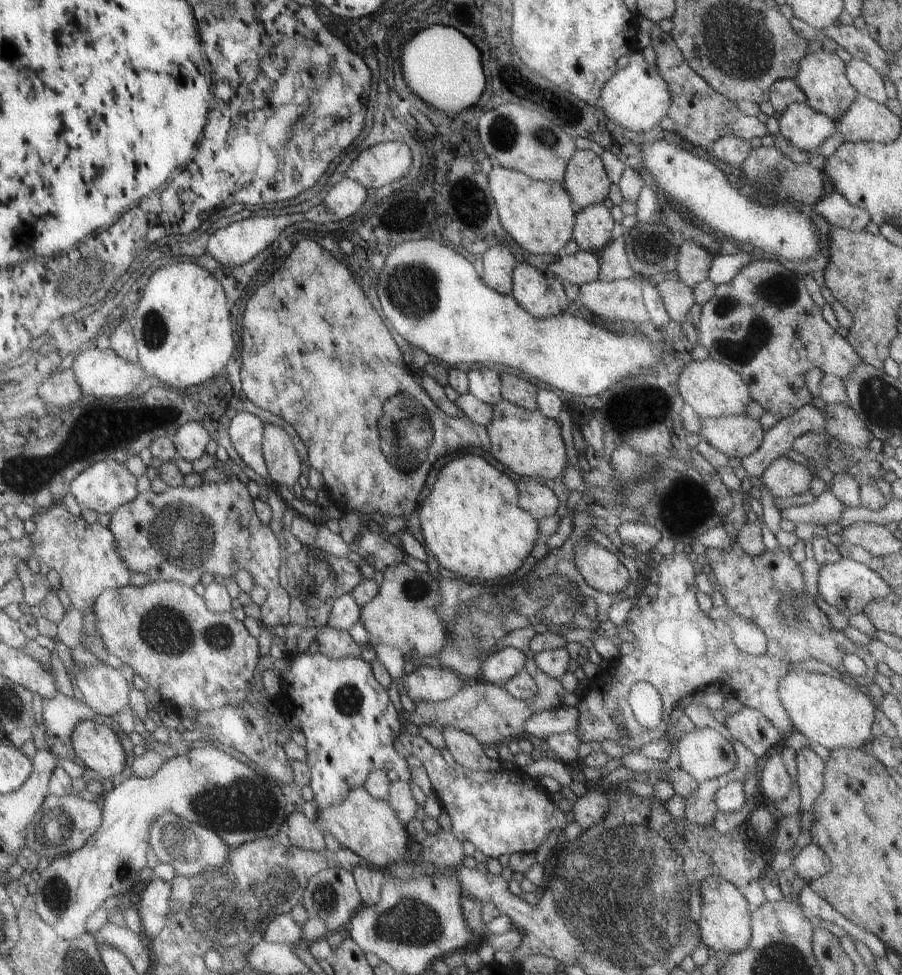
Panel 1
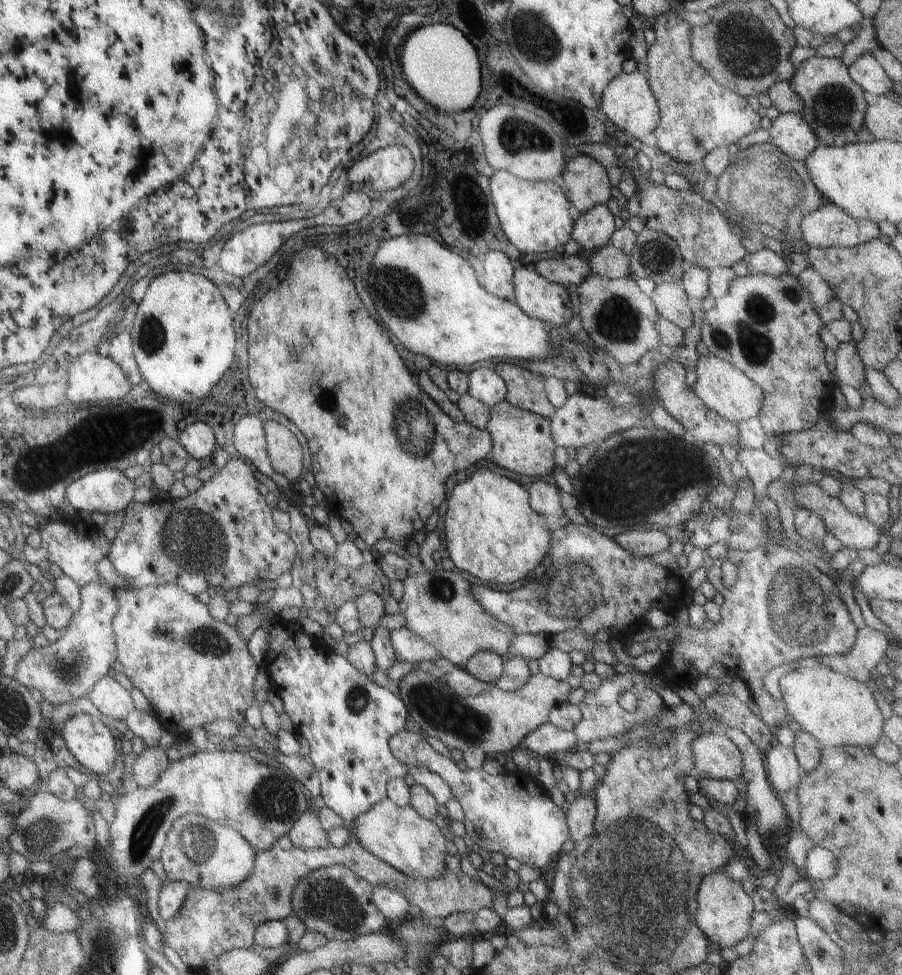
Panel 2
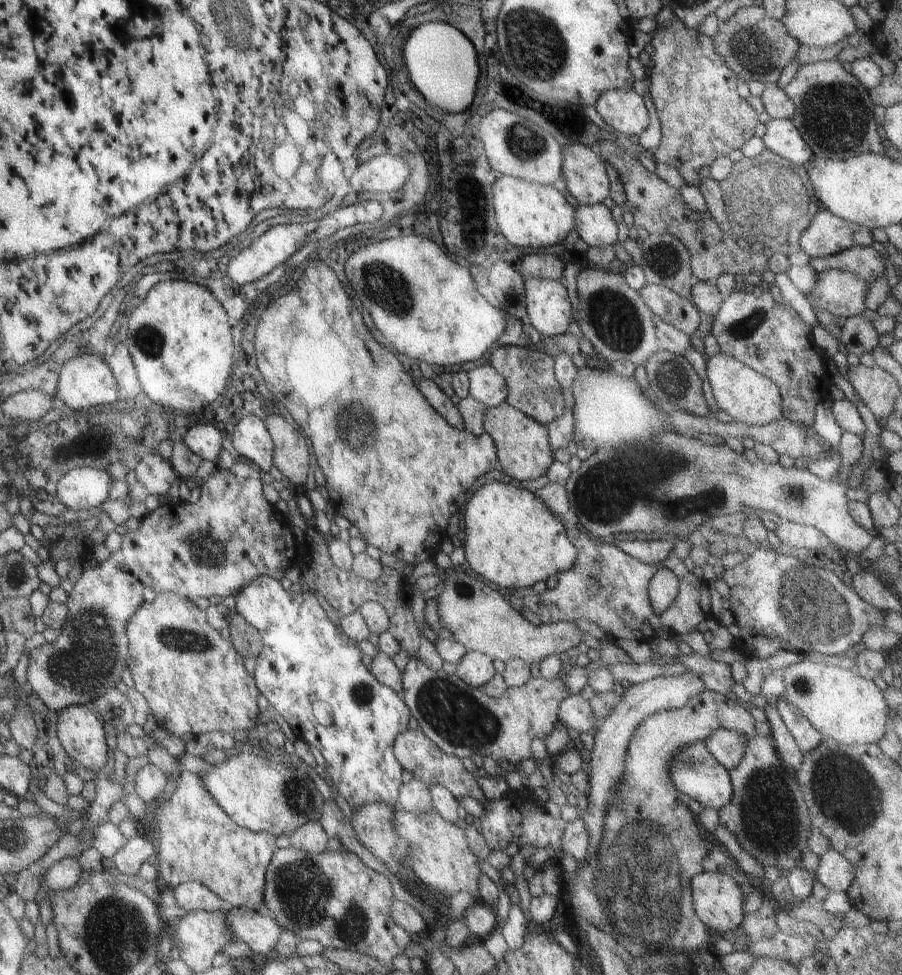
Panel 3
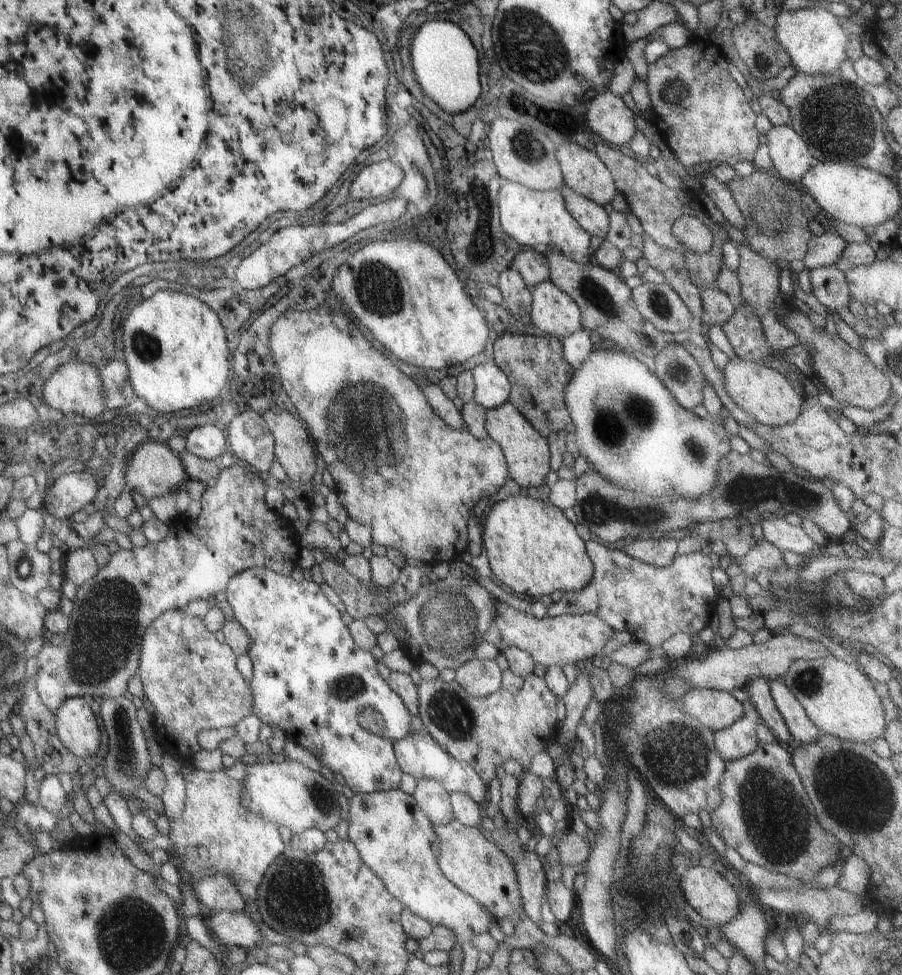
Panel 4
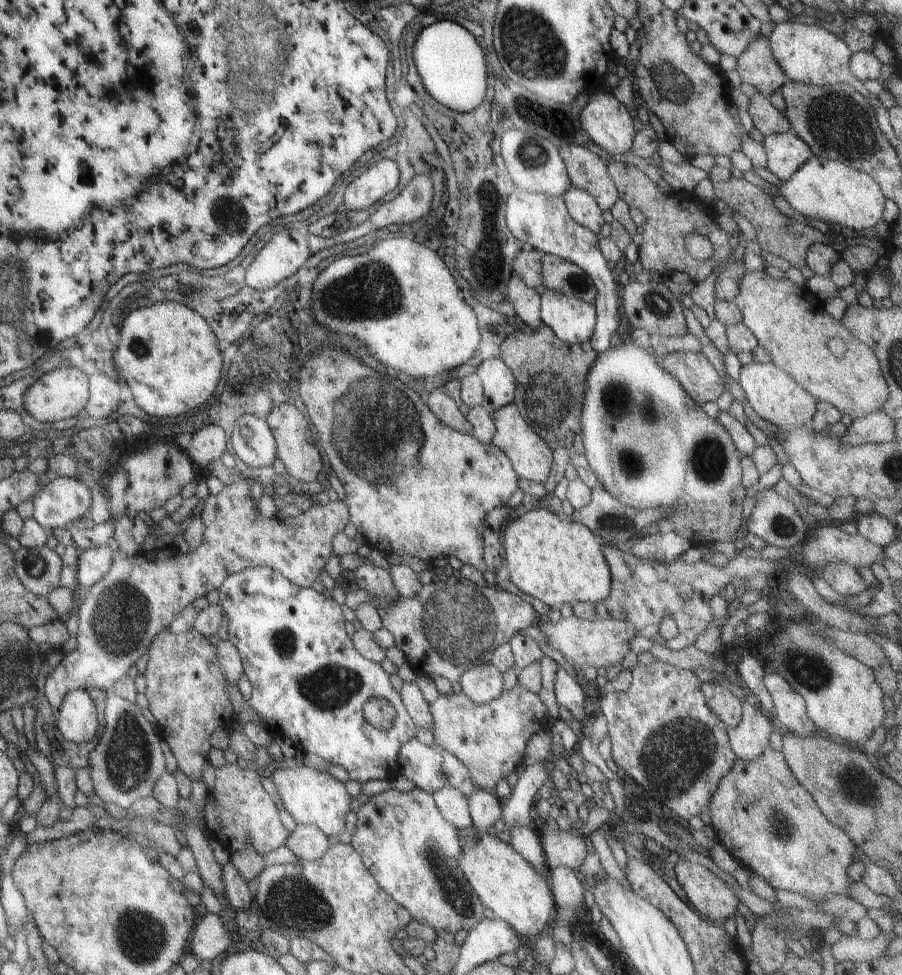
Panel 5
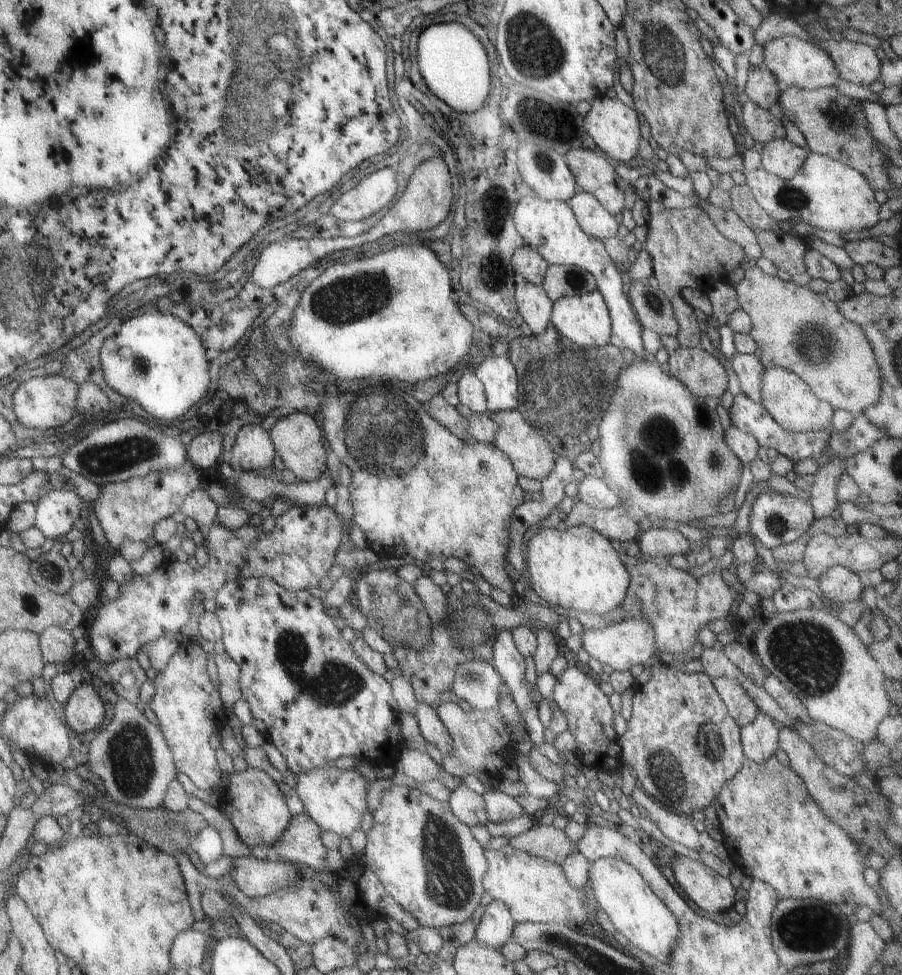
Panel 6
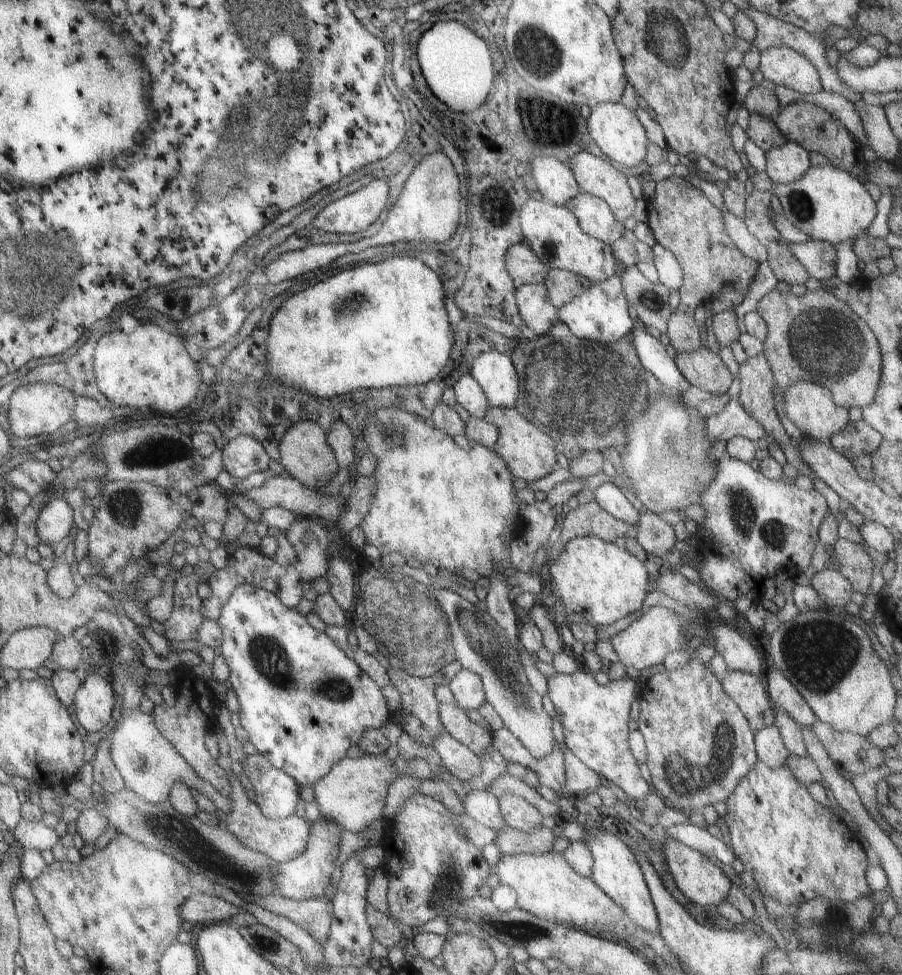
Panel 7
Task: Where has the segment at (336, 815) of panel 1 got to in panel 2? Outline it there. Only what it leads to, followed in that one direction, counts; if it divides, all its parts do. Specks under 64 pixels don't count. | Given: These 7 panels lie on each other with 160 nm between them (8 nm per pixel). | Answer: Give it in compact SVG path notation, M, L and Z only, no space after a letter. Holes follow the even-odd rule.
M385 798L354 817L347 828L350 838L355 838L368 853L407 876L433 879L441 877L446 868L447 840L432 820L419 816L411 805L400 807Z

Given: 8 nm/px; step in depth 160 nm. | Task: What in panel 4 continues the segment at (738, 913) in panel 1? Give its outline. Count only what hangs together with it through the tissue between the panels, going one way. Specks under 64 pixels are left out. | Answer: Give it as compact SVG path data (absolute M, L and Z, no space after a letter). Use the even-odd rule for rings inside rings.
M689 866L680 870L678 886L683 899L703 920L721 926L739 913L739 897L726 874L717 873L708 866Z

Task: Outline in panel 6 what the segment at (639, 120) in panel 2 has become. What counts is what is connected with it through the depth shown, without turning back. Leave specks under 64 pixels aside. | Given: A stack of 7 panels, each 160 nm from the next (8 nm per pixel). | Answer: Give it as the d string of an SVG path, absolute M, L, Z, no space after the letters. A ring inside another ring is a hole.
M601 95L590 102L589 111L582 120L583 128L591 136L599 150L605 152L605 156L613 158L616 162L626 164L636 155L638 142L641 138L636 113L636 111L621 103L619 99Z

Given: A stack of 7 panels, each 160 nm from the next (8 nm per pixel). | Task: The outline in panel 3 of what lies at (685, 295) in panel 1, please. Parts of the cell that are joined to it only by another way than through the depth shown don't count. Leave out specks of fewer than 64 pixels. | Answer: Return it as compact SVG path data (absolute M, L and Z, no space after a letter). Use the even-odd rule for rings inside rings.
M645 283L637 291L645 306L663 322L688 337L699 326L699 310L689 299L659 283Z

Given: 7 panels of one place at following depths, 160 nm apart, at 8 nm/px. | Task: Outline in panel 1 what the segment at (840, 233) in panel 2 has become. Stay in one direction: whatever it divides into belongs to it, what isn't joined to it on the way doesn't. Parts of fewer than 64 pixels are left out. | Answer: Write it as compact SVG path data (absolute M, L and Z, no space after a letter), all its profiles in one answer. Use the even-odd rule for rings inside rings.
M837 191L823 194L813 208L827 224L851 232L863 231L870 221L868 212L849 204Z

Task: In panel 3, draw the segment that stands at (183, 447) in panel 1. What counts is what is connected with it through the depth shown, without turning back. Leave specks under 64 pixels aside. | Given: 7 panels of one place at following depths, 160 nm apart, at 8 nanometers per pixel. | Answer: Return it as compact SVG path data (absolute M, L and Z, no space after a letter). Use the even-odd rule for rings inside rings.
M193 426L187 430L181 442L192 452L198 454L202 460L216 463L222 448L222 436L213 426Z

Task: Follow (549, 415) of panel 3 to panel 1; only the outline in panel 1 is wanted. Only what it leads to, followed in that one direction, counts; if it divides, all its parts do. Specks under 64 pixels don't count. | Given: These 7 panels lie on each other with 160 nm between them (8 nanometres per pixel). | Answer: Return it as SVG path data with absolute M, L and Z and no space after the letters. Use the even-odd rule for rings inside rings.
M501 373L499 378L501 399L530 411L537 410L535 385L508 373Z

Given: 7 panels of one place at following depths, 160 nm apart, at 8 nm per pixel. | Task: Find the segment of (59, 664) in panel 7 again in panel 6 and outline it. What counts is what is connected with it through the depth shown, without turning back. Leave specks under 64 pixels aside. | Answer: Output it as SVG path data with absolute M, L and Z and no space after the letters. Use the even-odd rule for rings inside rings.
M48 626L41 634L38 634L38 641L44 664L61 664L75 654L73 646L76 640L65 629Z

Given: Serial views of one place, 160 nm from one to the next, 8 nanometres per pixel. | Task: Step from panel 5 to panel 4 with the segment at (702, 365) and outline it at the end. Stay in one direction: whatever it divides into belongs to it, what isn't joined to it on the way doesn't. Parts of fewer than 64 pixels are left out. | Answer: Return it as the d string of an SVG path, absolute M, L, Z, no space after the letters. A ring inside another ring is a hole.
M669 344L653 360L653 376L669 390L673 402L689 412L702 403L704 375L681 346Z

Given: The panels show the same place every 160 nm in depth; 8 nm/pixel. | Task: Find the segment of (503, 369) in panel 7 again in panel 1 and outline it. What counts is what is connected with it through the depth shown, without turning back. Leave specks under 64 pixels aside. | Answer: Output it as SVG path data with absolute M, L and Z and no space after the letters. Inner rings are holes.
M482 366L475 370L466 370L466 375L468 393L471 396L491 406L501 399L500 378L493 370Z

